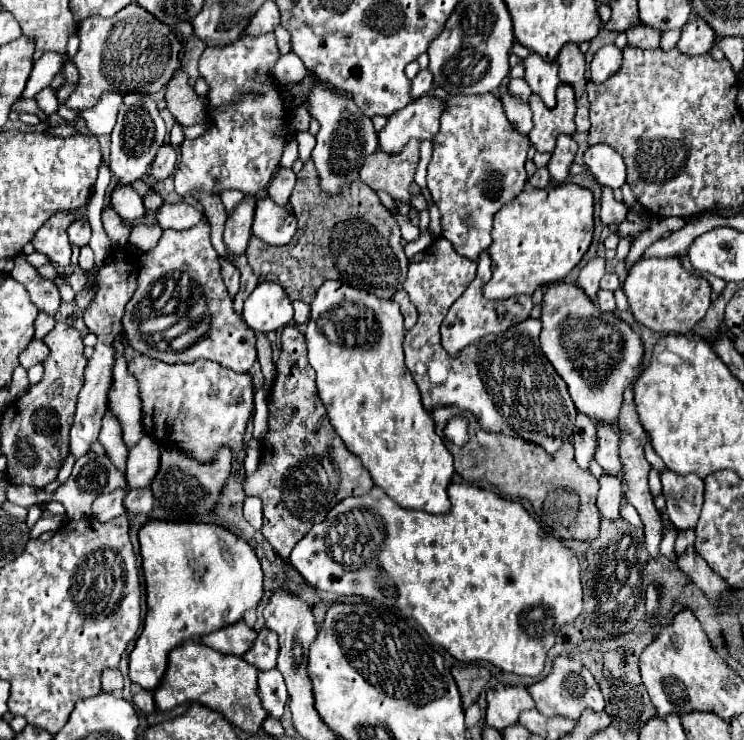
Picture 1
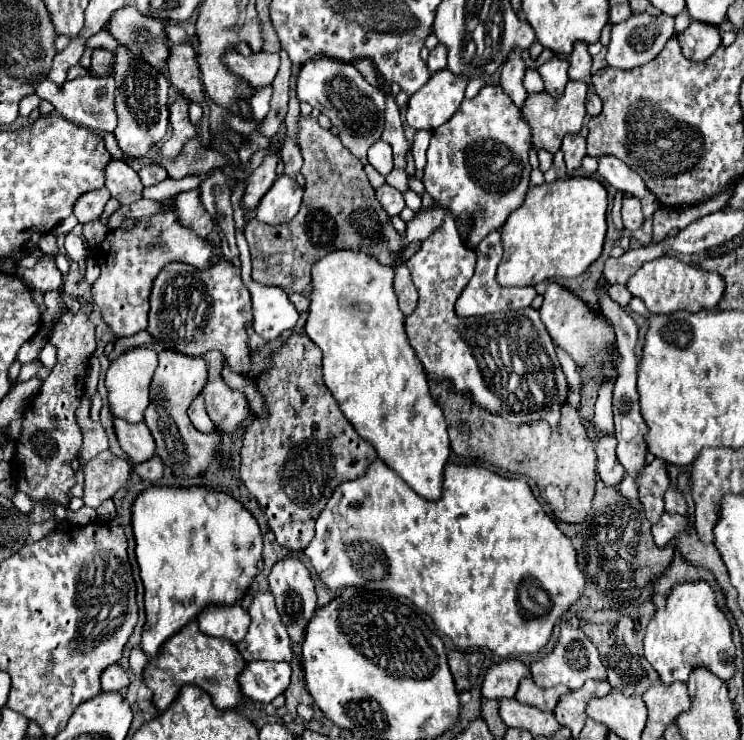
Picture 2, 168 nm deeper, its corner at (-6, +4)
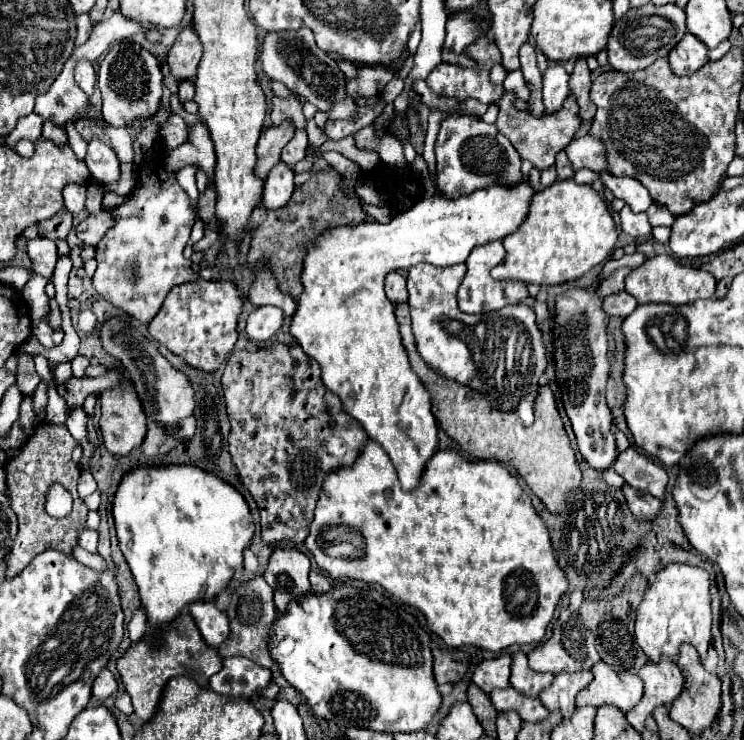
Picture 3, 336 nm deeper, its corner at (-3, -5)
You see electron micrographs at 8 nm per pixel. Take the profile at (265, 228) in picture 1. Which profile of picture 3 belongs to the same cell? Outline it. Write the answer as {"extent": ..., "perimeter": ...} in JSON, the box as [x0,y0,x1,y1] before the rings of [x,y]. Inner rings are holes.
{"extent":[261,164,295,212],"perimeter":[[[277,164],[267,180],[265,180],[265,190],[263,190],[263,198],[261,198],[261,206],[269,212],[269,210],[281,210],[287,206],[287,202],[291,200],[291,194],[295,190],[293,186],[293,172],[287,164]]]}

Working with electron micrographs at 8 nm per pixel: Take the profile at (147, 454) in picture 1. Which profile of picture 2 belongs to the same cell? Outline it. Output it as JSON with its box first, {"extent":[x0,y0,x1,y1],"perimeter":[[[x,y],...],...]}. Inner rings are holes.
{"extent":[114,417,154,463],"perimeter":[[[114,417],[114,431],[118,437],[120,447],[126,451],[126,455],[134,461],[140,463],[154,453],[154,437],[150,429],[146,427],[144,421],[140,423],[128,423],[124,419]]]}

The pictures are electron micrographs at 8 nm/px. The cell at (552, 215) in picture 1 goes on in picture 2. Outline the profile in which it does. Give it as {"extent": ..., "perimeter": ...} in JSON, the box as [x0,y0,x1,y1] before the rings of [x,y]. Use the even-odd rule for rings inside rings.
{"extent":[496,175,608,287],"perimeter":[[[576,175],[530,187],[524,203],[510,213],[502,227],[504,257],[496,281],[504,287],[526,287],[556,277],[582,275],[602,253],[606,209],[608,193],[592,177]]]}

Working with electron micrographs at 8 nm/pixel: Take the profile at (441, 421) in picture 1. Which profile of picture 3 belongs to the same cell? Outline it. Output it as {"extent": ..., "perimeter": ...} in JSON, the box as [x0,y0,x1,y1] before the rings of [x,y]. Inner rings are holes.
{"extent":[395,304,581,514],"perimeter":[[[397,304],[395,316],[401,328],[403,346],[409,354],[409,362],[415,374],[421,378],[427,392],[431,394],[433,414],[439,426],[445,430],[445,434],[453,442],[457,442],[471,458],[495,460],[495,462],[503,462],[515,468],[519,476],[529,484],[531,492],[547,506],[551,514],[567,512],[569,498],[581,484],[581,470],[579,470],[571,440],[565,432],[563,420],[559,416],[555,394],[551,392],[549,384],[541,384],[537,406],[535,406],[535,422],[533,426],[525,428],[521,426],[521,420],[517,418],[517,414],[493,410],[493,406],[479,392],[441,378],[439,374],[435,374],[435,370],[431,370],[425,362],[421,362],[415,350],[413,334],[411,334],[411,320],[409,320],[407,304]]]}

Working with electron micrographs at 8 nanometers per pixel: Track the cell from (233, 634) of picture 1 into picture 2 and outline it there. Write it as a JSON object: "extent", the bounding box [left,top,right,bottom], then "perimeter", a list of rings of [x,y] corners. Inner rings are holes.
{"extent":[198,603,250,643],"perimeter":[[[240,603],[212,605],[212,607],[206,607],[198,617],[202,633],[212,637],[222,637],[232,643],[238,643],[244,639],[248,631],[248,621],[250,617]]]}

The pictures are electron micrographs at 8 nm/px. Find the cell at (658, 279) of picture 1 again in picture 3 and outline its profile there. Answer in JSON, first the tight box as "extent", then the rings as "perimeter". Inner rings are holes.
{"extent":[625,256,715,304],"perimeter":[[[653,256],[643,266],[631,270],[631,274],[625,278],[625,292],[635,296],[639,304],[647,302],[661,302],[661,304],[689,304],[695,300],[707,300],[715,296],[715,278],[697,268],[689,268],[683,264],[677,264],[671,256]]]}

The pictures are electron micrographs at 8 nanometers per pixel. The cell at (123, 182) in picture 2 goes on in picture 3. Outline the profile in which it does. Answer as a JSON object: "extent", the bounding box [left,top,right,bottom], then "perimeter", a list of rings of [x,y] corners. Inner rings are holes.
{"extent":[85,140,121,186],"perimeter":[[[101,140],[89,142],[85,164],[87,164],[95,182],[99,182],[103,186],[111,186],[111,184],[119,182],[119,176],[121,176],[119,160],[117,160],[115,152]]]}

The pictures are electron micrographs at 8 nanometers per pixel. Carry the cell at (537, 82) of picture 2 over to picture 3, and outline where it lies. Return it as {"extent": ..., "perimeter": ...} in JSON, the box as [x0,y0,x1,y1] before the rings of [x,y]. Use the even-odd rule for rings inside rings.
{"extent":[503,72,529,102],"perimeter":[[[508,72],[505,80],[503,81],[504,90],[517,92],[517,96],[523,100],[523,102],[527,102],[529,100],[529,90],[527,90],[526,81],[523,77],[522,72]]]}

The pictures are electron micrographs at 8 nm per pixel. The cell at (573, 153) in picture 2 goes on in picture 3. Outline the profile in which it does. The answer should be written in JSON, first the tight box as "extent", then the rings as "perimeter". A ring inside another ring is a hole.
{"extent":[565,136,607,174],"perimeter":[[[583,136],[583,138],[571,140],[569,146],[565,148],[565,154],[567,154],[573,170],[589,168],[597,174],[607,170],[607,166],[605,166],[605,148],[597,138]]]}

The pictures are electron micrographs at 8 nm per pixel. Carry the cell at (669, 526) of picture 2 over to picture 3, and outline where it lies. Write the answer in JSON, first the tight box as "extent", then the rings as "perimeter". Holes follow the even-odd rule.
{"extent":[623,486,661,522],"perimeter":[[[623,486],[623,492],[625,492],[625,498],[629,502],[629,508],[633,512],[635,518],[639,520],[645,520],[645,522],[653,522],[659,514],[661,514],[661,502],[645,492],[639,492],[639,490],[633,490],[631,486]]]}

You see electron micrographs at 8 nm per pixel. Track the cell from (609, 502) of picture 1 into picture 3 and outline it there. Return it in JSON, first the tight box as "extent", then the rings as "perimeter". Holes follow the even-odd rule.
{"extent":[555,268,629,472],"perimeter":[[[627,268],[611,274],[597,290],[569,288],[565,294],[557,296],[557,324],[555,324],[555,364],[557,364],[557,382],[563,392],[563,404],[571,420],[577,448],[585,462],[597,470],[605,472],[617,460],[617,446],[611,434],[611,410],[605,402],[605,386],[609,378],[609,346],[607,346],[607,322],[609,316],[603,312],[601,302],[607,294],[623,290],[623,280],[629,274]]]}

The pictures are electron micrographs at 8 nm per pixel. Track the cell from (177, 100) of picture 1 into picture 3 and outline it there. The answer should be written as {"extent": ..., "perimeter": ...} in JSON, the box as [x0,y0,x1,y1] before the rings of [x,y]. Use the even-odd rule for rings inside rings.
{"extent":[167,26,201,82],"perimeter":[[[187,26],[171,46],[167,54],[167,66],[177,82],[189,80],[195,82],[197,66],[201,60],[201,44],[193,30],[193,26]]]}

